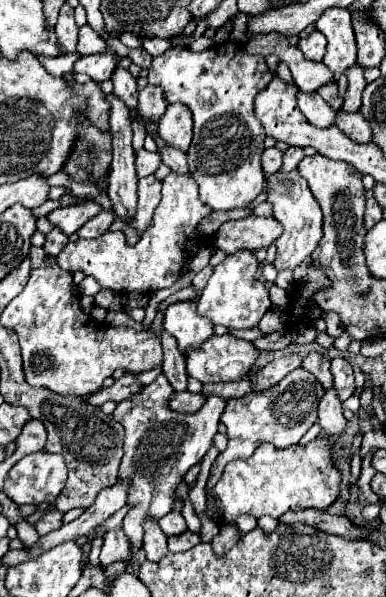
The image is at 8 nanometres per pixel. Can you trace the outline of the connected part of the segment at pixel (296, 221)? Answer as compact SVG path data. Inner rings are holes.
M294 169L290 173L286 171L276 171L266 177L266 201L272 203L272 217L284 227L284 233L276 239L276 259L272 265L278 271L284 269L294 269L298 267L316 247L318 241L322 239L322 211L318 201L312 197L306 179L300 177L300 173Z

